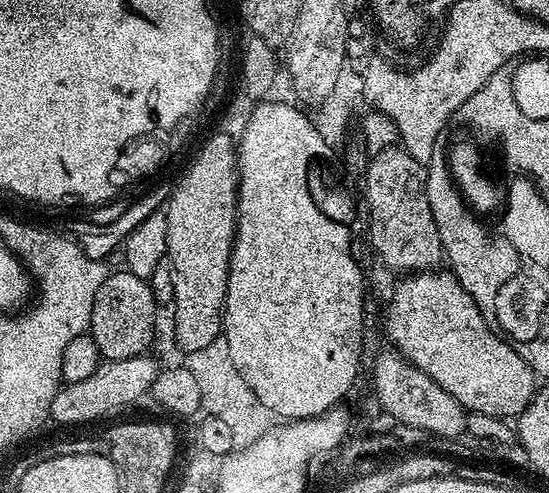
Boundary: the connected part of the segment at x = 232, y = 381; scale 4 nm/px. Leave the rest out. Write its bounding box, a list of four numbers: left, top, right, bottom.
[185,334,277,449]

